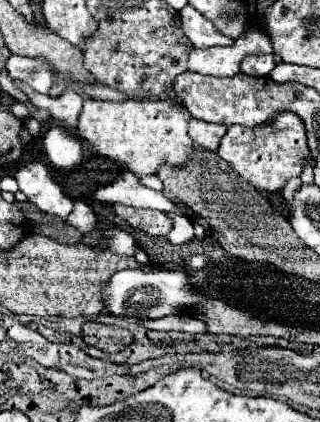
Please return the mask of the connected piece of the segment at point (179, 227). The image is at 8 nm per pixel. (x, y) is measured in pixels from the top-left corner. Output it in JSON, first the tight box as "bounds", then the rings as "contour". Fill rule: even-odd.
{"bounds":[167,215,195,245],"contour":[[[171,215],[171,219],[173,219],[173,229],[167,233],[167,239],[173,245],[183,245],[183,243],[187,243],[187,241],[191,241],[195,237],[193,235],[193,223],[187,217]]]}

